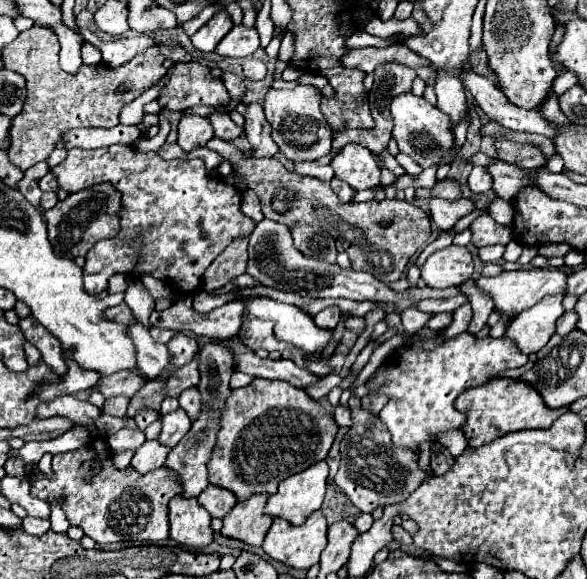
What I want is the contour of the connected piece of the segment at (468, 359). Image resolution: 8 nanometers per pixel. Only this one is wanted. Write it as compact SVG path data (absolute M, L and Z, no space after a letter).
M423 327L411 347L399 351L399 361L387 361L381 365L377 369L377 377L367 383L371 393L385 393L389 397L387 405L379 413L379 419L387 425L389 433L393 435L393 443L399 447L419 447L419 443L425 439L435 441L431 437L433 433L463 427L465 415L453 407L455 397L469 387L487 383L505 369L523 367L527 363L527 357L519 353L507 337L477 339L467 331L441 343L433 351L421 349L423 337L433 337L439 333L441 331Z

